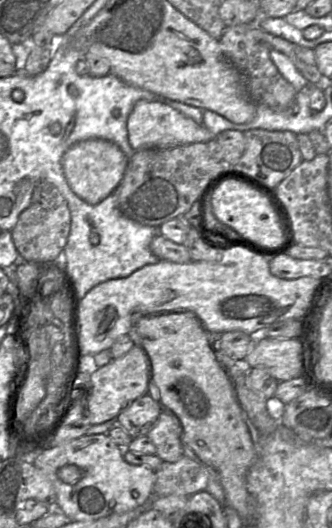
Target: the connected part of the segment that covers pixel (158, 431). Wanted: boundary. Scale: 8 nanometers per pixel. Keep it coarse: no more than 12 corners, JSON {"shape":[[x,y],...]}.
{"shape":[[162,410],[147,436],[167,462],[183,455],[182,426]]}

